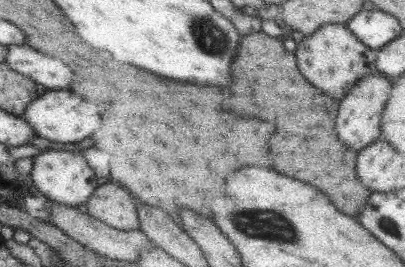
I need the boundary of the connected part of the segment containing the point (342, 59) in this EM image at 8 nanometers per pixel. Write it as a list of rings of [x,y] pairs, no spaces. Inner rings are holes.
[[[334,23],[321,25],[314,33],[304,36],[295,45],[293,54],[302,77],[322,94],[339,101],[360,78],[379,75],[374,63],[376,52],[377,50],[370,49],[358,41],[345,24]]]

